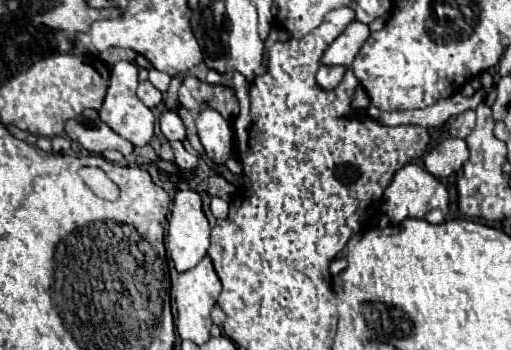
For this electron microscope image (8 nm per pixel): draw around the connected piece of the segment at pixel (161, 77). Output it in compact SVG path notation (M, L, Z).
M158 69L148 71L148 80L162 93L165 93L169 87L172 77L168 73L162 73Z

